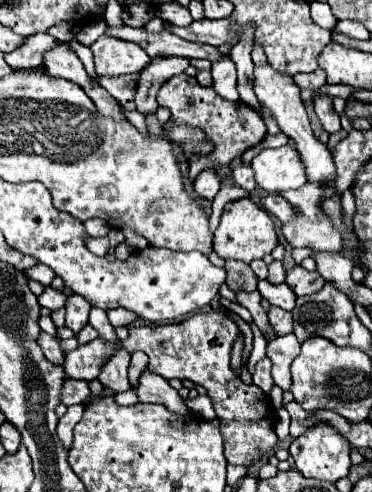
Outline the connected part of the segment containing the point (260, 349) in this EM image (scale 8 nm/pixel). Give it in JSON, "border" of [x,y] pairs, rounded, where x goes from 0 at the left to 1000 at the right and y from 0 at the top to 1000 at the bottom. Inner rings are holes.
{"border":[[[683,657],[675,661],[675,671],[683,687],[680,709],[664,736],[664,746],[672,760],[680,760],[685,742],[715,724],[720,693],[710,687],[704,675],[699,675],[696,667]]]}

